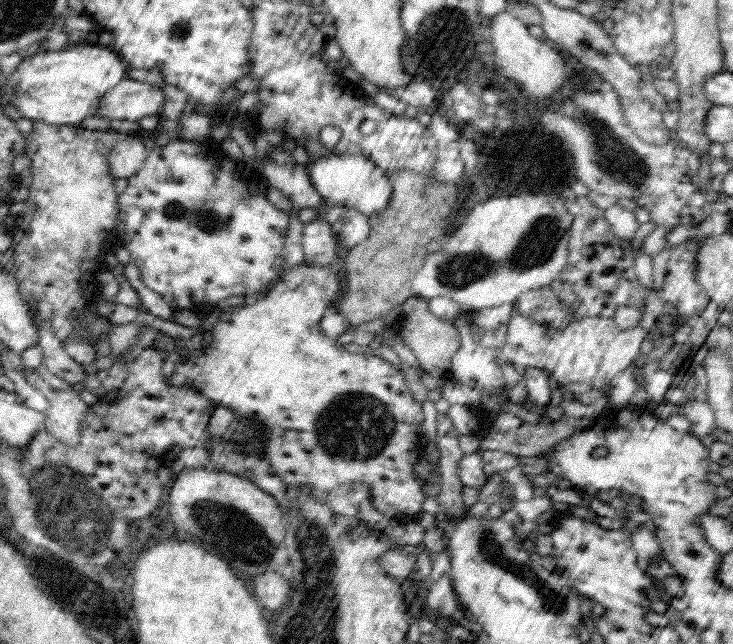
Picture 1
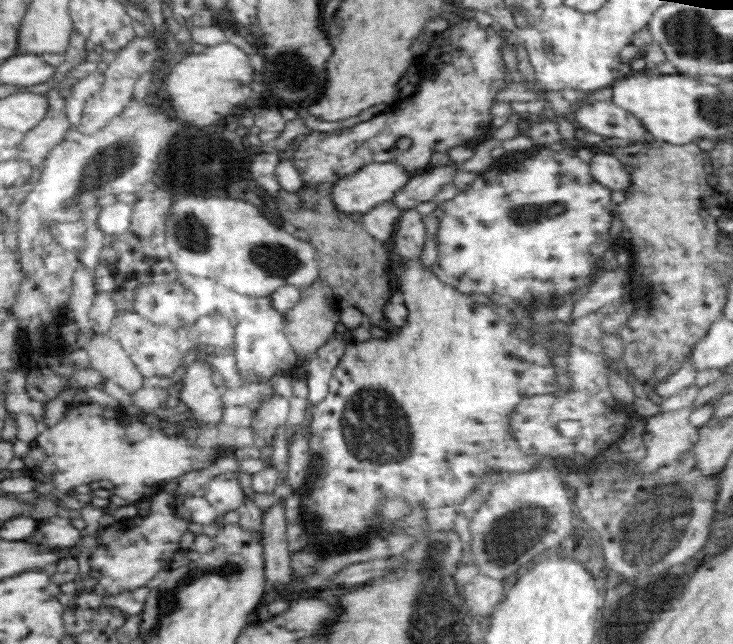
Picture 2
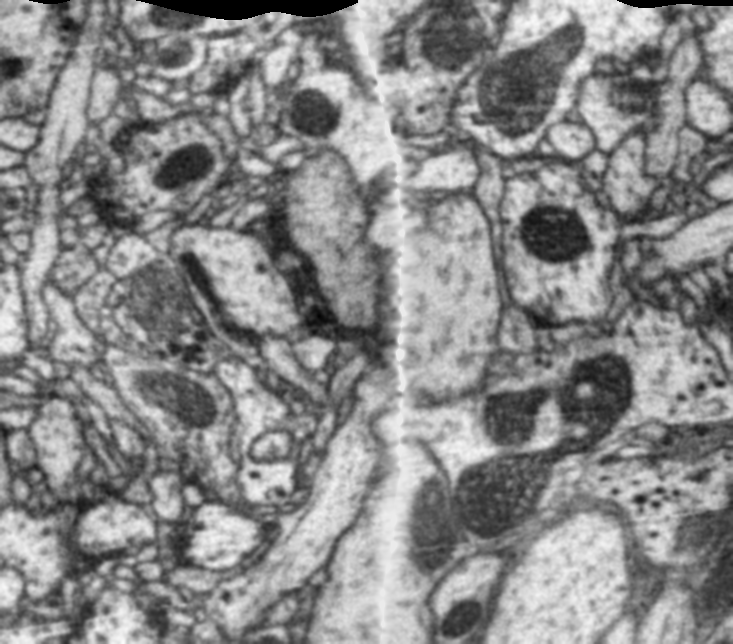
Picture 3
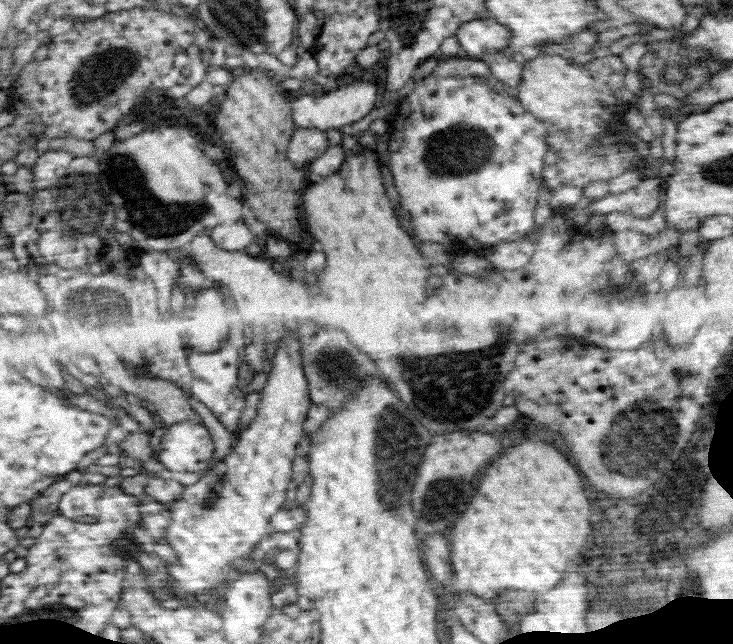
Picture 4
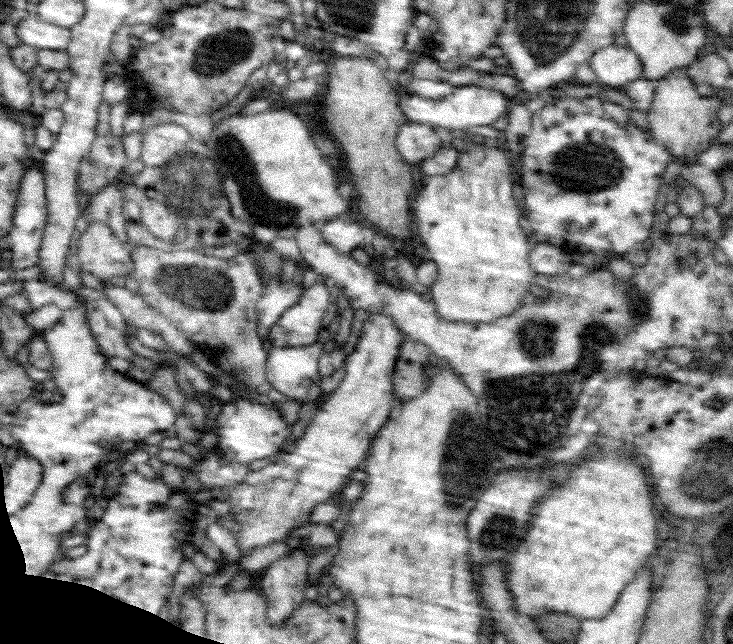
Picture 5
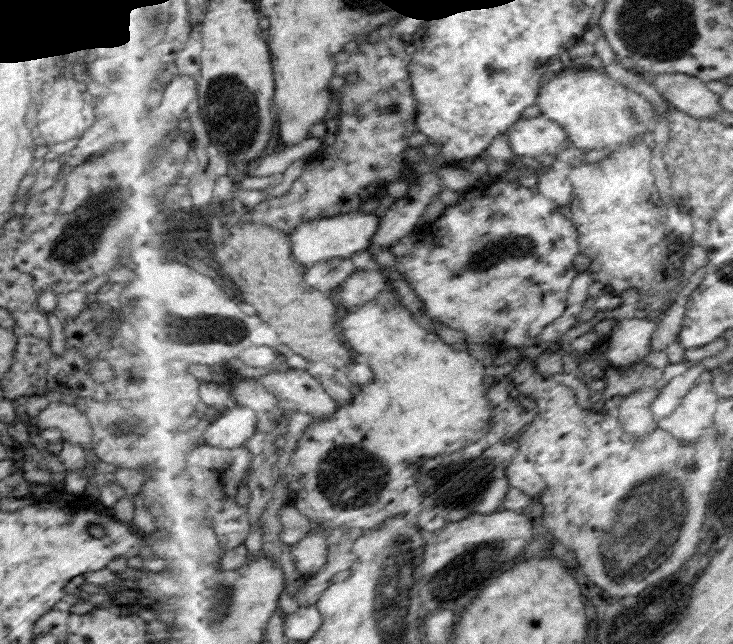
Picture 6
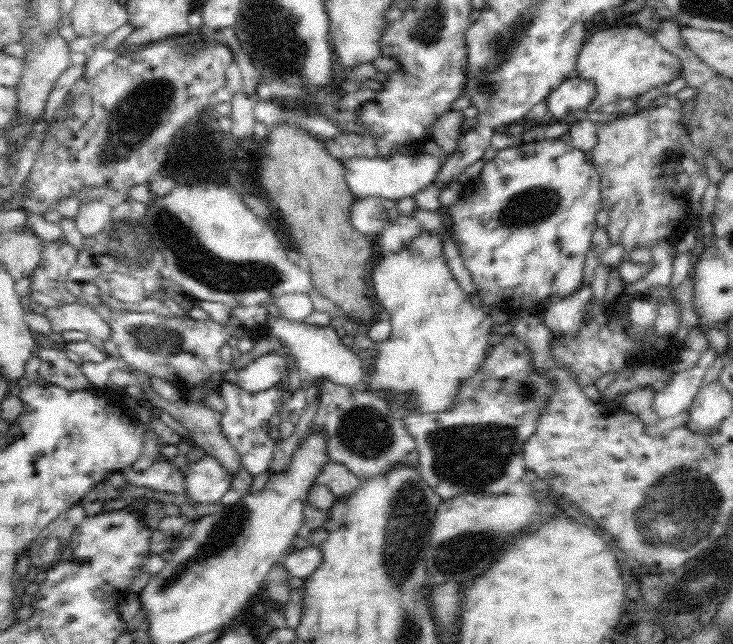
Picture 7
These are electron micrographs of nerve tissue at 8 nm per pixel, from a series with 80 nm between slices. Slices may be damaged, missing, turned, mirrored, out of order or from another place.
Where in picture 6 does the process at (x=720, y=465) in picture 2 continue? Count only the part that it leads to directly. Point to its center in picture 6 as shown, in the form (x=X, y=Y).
(x=697, y=410)

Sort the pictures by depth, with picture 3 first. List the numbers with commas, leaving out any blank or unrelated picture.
3, 5, 4, 7, 6, 1, 2

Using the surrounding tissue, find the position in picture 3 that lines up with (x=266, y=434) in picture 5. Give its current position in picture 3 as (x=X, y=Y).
(x=235, y=542)

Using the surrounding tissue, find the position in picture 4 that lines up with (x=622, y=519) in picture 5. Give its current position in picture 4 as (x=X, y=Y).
(x=556, y=488)

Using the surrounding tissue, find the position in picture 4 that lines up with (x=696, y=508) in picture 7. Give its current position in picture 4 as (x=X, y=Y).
(x=654, y=441)

